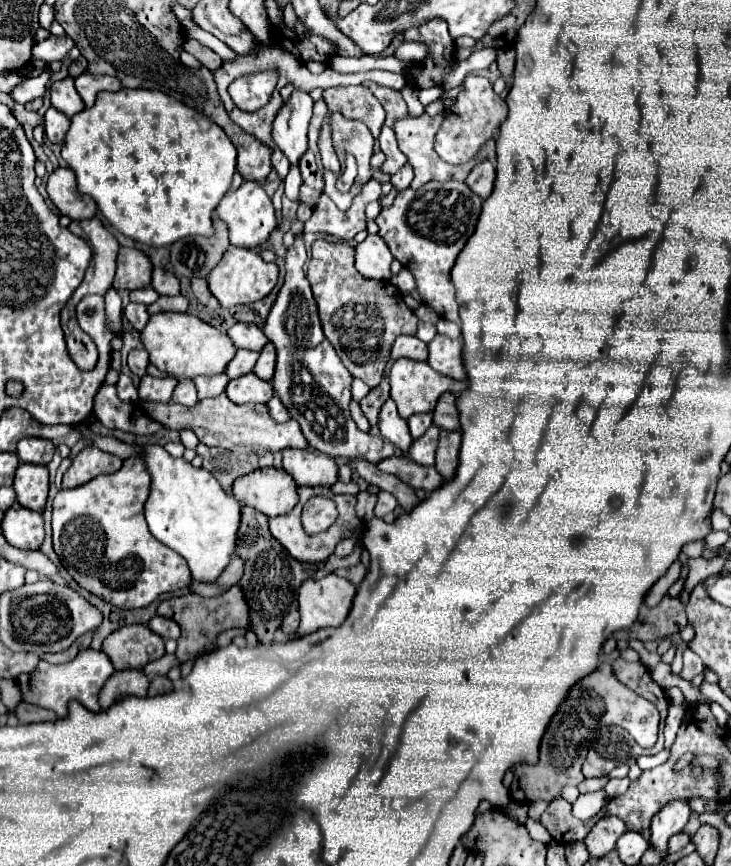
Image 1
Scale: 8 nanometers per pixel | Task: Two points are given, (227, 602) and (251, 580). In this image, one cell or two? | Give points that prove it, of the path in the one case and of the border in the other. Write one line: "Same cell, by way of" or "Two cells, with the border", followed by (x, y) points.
Two cells, with the border (238, 584), (240, 586), (240, 589), (242, 590), (242, 593), (244, 594), (246, 603), (248, 604), (250, 618), (249, 628)

